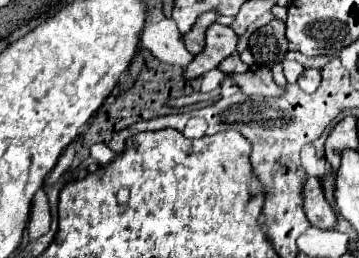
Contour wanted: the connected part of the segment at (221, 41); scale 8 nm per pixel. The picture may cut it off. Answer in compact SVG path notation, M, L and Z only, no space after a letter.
M211 24L207 30L207 44L201 54L193 58L193 62L185 70L185 78L197 78L203 76L205 72L213 70L219 66L221 60L231 56L237 48L239 36L233 32L231 26L221 26L221 24Z

